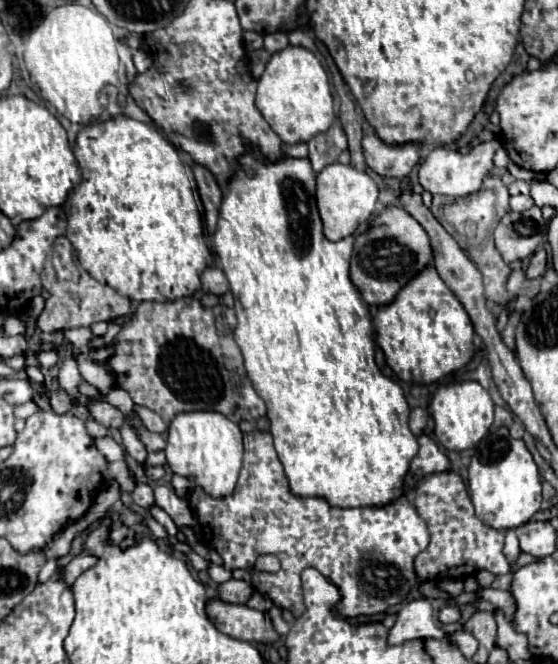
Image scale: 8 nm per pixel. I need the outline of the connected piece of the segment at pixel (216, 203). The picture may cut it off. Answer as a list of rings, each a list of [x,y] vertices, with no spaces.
[[[192,164],[196,184],[198,184],[198,194],[204,204],[204,216],[206,216],[206,232],[214,234],[216,232],[216,222],[220,214],[220,204],[222,204],[222,188],[218,186],[216,178],[202,166]]]

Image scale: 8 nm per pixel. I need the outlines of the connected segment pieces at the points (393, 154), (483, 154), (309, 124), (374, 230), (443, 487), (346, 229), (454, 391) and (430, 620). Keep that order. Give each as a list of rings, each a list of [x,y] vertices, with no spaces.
[[[376,134],[364,136],[362,150],[368,168],[386,178],[406,178],[420,160],[418,144],[388,146]]]
[[[498,138],[478,144],[468,154],[460,154],[460,152],[454,152],[454,150],[448,150],[448,148],[434,148],[418,170],[420,186],[430,194],[446,194],[446,196],[452,196],[452,198],[468,196],[468,194],[472,194],[480,188],[482,178],[492,170],[492,166],[494,166],[492,156],[498,148],[500,148]]]
[[[288,46],[272,54],[264,74],[258,80],[256,106],[270,128],[286,144],[308,142],[314,134],[326,132],[336,120],[328,76],[316,56],[300,46]]]
[[[392,204],[378,214],[368,232],[356,236],[350,262],[350,278],[362,300],[374,308],[380,308],[394,302],[398,290],[402,290],[402,286],[406,286],[430,264],[432,250],[428,234],[402,206]]]
[[[456,472],[430,474],[418,482],[414,490],[414,506],[430,532],[428,548],[416,556],[416,574],[420,580],[466,580],[480,570],[488,570],[496,576],[510,570],[510,564],[502,552],[504,532],[484,526],[476,518],[468,488]]]
[[[334,162],[326,166],[316,178],[316,204],[324,224],[324,236],[330,242],[338,242],[346,236],[352,236],[358,230],[358,226],[364,224],[374,212],[376,200],[378,200],[376,182],[366,172],[358,172],[354,166]]]
[[[478,382],[440,384],[434,392],[430,412],[434,418],[434,434],[446,450],[468,450],[476,446],[494,422],[494,402]]]
[[[426,598],[406,604],[396,618],[396,624],[388,632],[388,646],[400,646],[408,640],[444,638],[444,630],[439,627],[432,606]]]

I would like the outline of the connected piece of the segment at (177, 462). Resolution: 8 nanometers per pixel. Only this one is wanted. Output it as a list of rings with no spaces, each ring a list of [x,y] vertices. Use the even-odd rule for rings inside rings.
[[[184,412],[168,428],[166,460],[174,474],[192,480],[212,498],[224,498],[234,492],[242,466],[242,432],[238,424],[218,412]]]

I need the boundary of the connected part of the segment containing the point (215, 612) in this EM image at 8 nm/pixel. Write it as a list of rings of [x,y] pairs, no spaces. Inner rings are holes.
[[[216,598],[208,602],[206,612],[220,632],[236,640],[258,644],[274,644],[278,640],[270,616],[260,610],[252,610],[244,604],[228,604]]]

